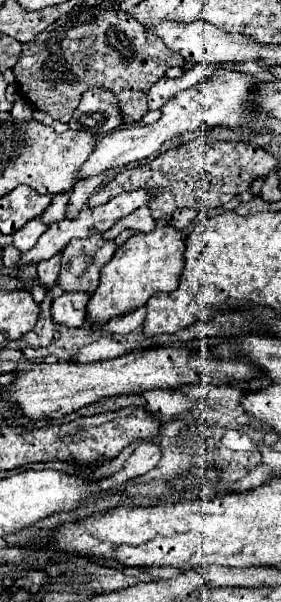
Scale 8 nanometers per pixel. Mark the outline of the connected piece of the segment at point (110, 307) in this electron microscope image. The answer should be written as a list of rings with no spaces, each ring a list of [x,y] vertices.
[[[156,225],[150,233],[136,233],[130,237],[102,269],[100,285],[90,295],[88,319],[92,325],[106,325],[114,317],[122,317],[142,305],[160,291],[174,291],[184,265],[184,239],[182,233],[170,225]]]

